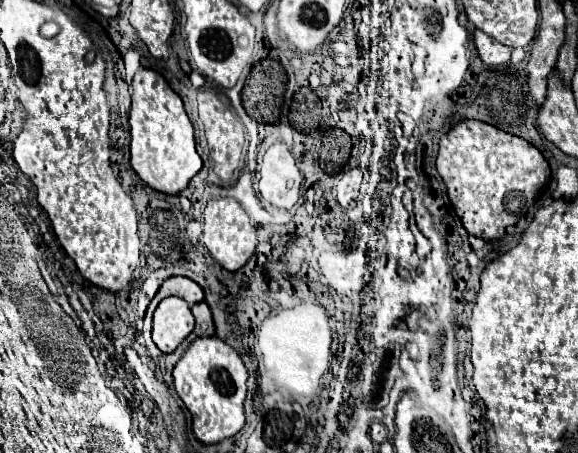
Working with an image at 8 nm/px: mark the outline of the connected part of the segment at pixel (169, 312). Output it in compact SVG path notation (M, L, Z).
M165 298L153 314L153 342L163 354L171 354L195 328L195 318L183 298Z

